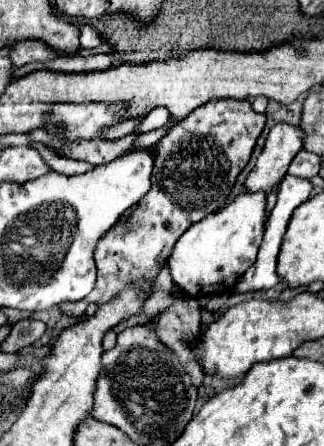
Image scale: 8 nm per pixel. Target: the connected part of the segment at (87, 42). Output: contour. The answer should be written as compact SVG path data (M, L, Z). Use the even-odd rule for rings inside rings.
M92 25L80 27L80 47L94 49L94 47L100 47L104 43L106 43L106 37L100 31L96 31Z

